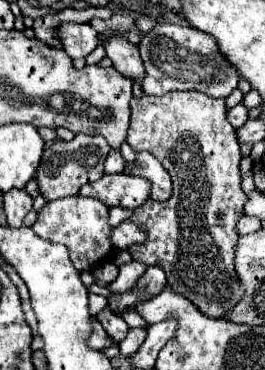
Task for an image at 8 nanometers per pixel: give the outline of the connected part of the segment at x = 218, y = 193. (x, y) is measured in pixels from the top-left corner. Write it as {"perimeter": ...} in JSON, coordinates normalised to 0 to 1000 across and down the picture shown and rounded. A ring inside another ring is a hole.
{"perimeter":[[[657,246],[604,262],[536,251],[528,262],[498,262],[491,295],[498,322],[475,386],[513,414],[558,408],[611,441],[649,478],[649,532],[611,549],[558,538],[543,554],[506,565],[483,597],[551,624],[551,651],[491,662],[483,684],[506,705],[611,722],[649,786],[702,797],[702,808],[725,814],[762,851],[792,862],[845,862],[921,803],[921,776],[883,732],[883,678],[906,641],[891,603],[921,581],[928,549],[928,522],[906,505],[906,392],[891,349],[853,322],[845,268],[792,268],[747,246]]]}

